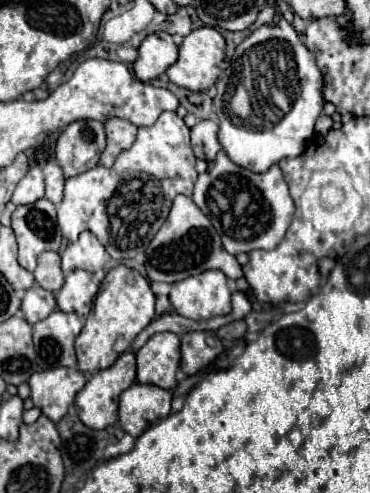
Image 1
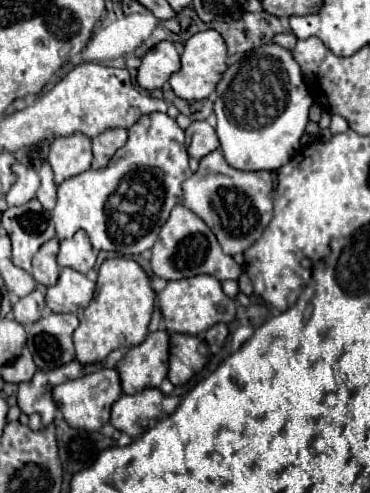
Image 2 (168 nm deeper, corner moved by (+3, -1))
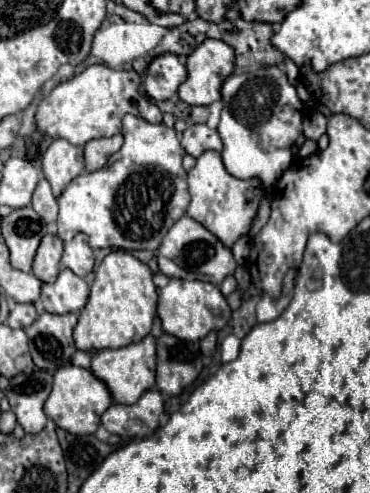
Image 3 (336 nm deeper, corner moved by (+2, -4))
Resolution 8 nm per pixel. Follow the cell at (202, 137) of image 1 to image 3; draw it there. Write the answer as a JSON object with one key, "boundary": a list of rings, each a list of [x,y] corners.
{"boundary":[[[190,125],[182,133],[182,147],[192,157],[200,157],[208,149],[222,151],[222,139],[218,131],[210,129],[208,125]]]}

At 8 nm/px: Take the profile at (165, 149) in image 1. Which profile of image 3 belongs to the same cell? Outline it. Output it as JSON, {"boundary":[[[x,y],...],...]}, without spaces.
{"boundary":[[[142,117],[122,119],[122,149],[110,159],[110,167],[82,173],[62,191],[56,219],[58,237],[70,241],[76,233],[90,237],[90,247],[110,247],[124,251],[156,251],[168,229],[186,213],[190,203],[186,171],[182,167],[184,149],[176,131],[166,125],[152,125]]]}

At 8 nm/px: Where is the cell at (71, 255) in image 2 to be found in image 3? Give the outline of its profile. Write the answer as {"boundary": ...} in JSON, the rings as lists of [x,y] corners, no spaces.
{"boundary":[[[78,233],[70,243],[64,245],[62,265],[72,269],[78,277],[86,277],[94,269],[94,255],[92,249],[88,247],[86,235]]]}

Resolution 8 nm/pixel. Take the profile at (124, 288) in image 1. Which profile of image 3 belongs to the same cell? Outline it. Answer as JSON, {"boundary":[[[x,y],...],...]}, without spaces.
{"boundary":[[[110,251],[96,269],[96,279],[92,283],[88,303],[80,311],[78,325],[74,327],[76,347],[80,351],[94,353],[100,349],[118,349],[136,343],[152,329],[156,301],[158,287],[152,283],[150,267],[128,251]]]}

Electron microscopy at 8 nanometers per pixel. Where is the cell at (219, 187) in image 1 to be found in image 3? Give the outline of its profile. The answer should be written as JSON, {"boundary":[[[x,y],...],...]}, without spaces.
{"boundary":[[[206,151],[196,159],[194,169],[188,173],[188,189],[190,189],[190,207],[186,215],[194,221],[202,223],[210,233],[214,233],[226,247],[232,247],[242,235],[250,231],[250,225],[256,217],[260,199],[264,195],[264,187],[258,179],[236,179],[232,177],[218,151]]]}

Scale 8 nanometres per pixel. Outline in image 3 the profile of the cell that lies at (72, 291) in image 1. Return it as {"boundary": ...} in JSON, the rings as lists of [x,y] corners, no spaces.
{"boundary":[[[62,269],[54,283],[42,283],[42,303],[48,313],[78,313],[86,305],[88,295],[88,283],[82,277],[74,275],[70,269]]]}

